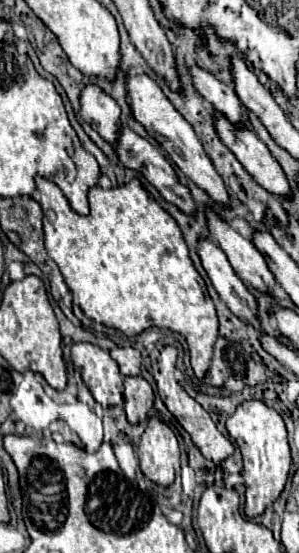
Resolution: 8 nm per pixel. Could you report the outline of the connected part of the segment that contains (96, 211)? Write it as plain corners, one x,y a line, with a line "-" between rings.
36,177
36,187
40,191
40,207
44,213
44,243
48,255
60,267
60,273
66,285
72,291
74,303
84,311
86,317
114,327
124,335
132,337
150,327
164,327
180,333
190,347
190,363
194,375
200,379
210,367
212,345
218,335
218,319
212,299
208,297
204,279
192,265
188,247
184,243
182,231
176,221
154,201
154,197
142,187
138,179
132,179
128,185
102,189
100,185
90,187
90,215
78,215
58,185
44,177

